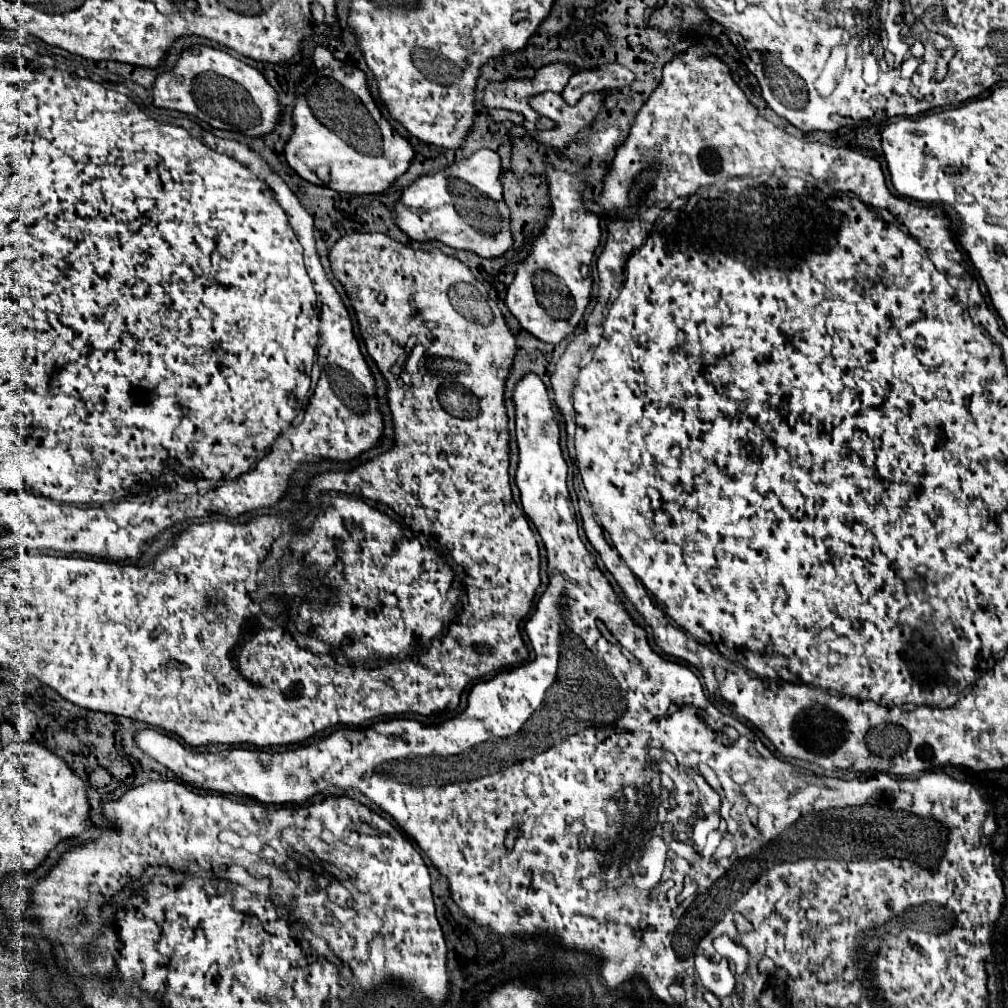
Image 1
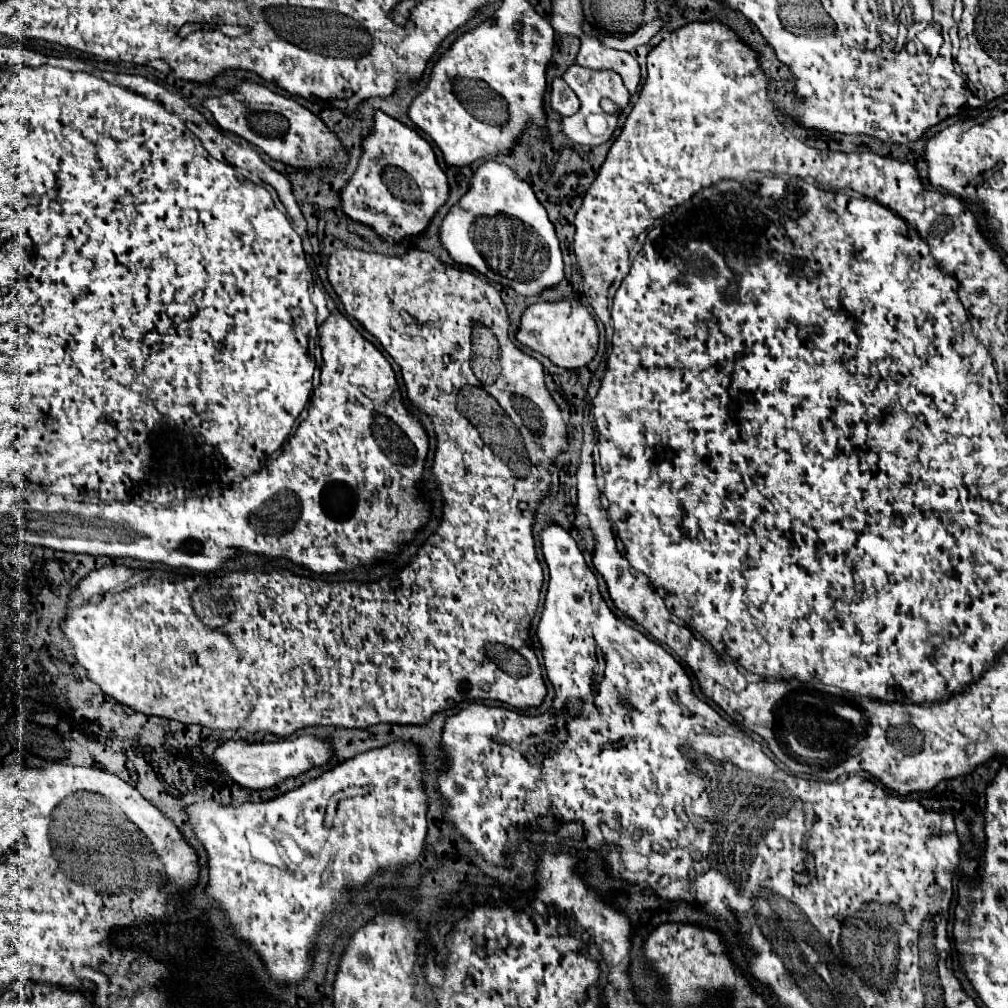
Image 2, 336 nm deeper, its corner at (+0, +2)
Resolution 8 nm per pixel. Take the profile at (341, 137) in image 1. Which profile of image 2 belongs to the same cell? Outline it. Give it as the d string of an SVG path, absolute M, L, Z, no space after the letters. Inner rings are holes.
M376 110L374 132L364 138L362 148L358 170L342 190L342 210L352 220L370 226L380 238L400 242L406 236L424 234L450 192L432 146L418 132Z

